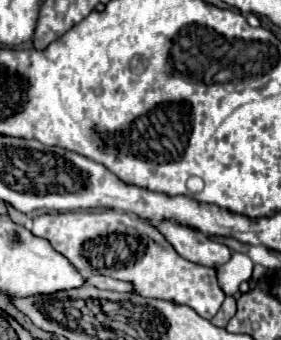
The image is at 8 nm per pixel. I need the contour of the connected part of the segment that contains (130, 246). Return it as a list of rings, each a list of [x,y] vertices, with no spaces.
[[[68,211],[44,213],[34,217],[32,235],[44,237],[62,253],[82,275],[108,275],[120,281],[130,281],[142,297],[174,301],[192,307],[200,317],[212,319],[224,301],[224,293],[216,281],[216,269],[196,265],[182,259],[172,245],[150,223],[122,211]]]

